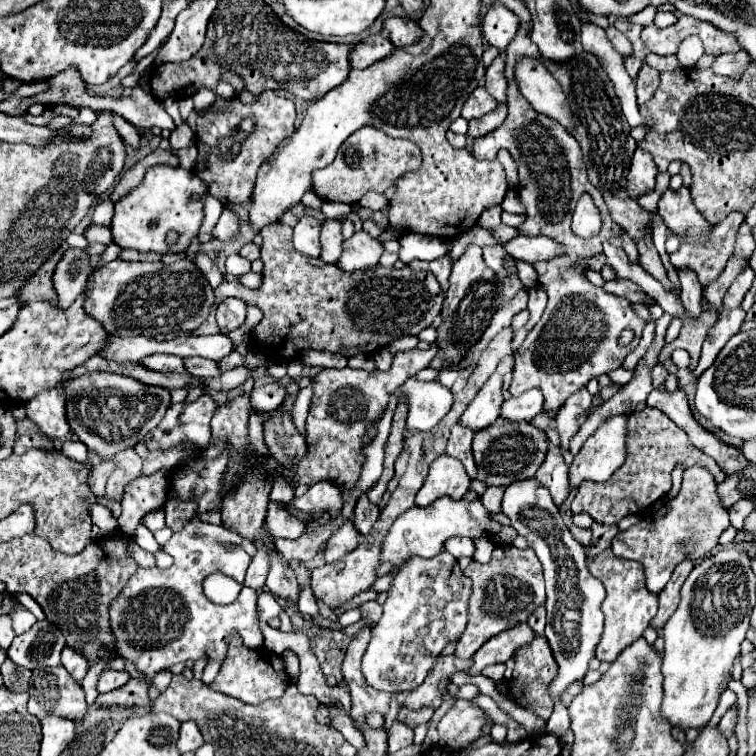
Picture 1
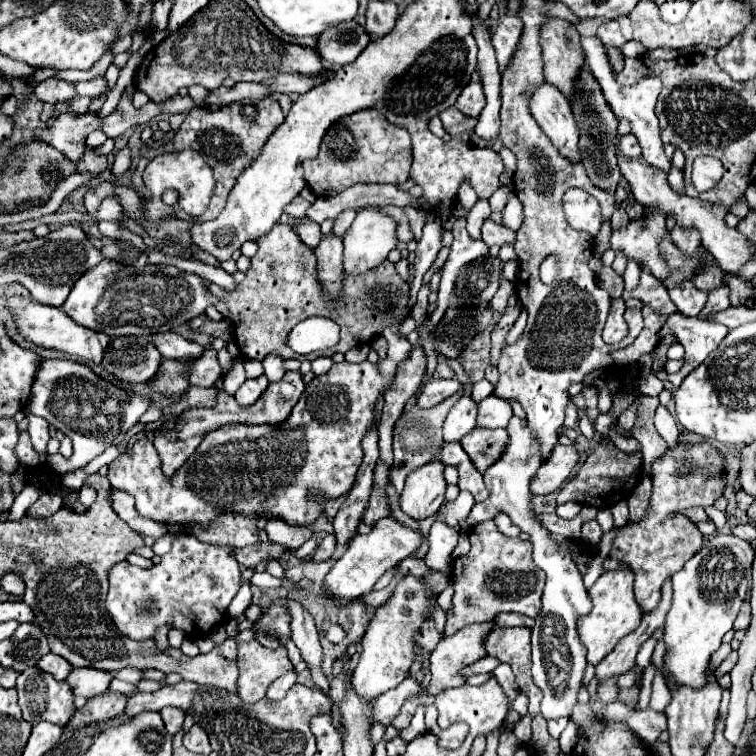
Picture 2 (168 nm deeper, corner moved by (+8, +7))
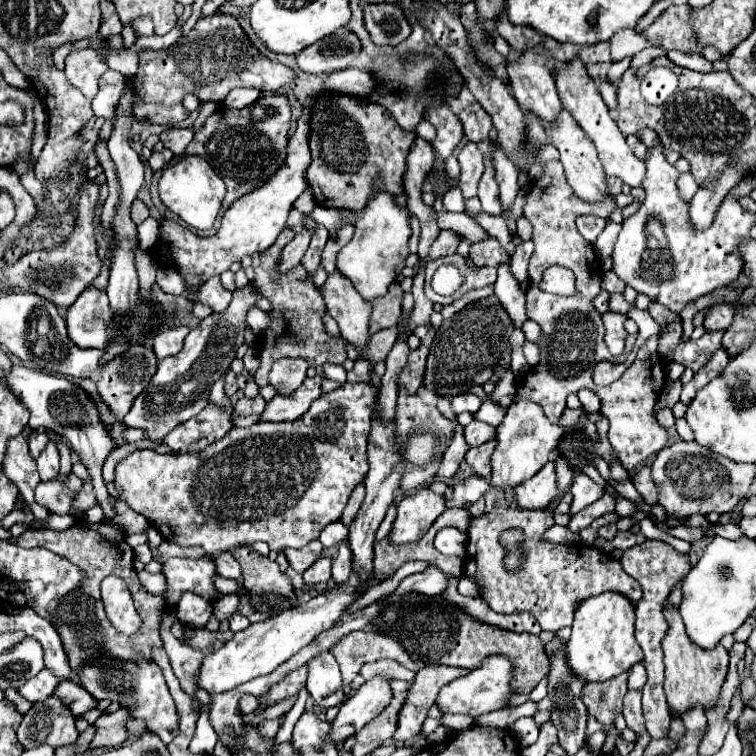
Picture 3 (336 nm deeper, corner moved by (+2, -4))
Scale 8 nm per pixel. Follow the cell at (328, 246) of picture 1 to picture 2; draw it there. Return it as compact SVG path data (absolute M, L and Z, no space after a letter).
M335 234L323 236L319 246L315 248L317 256L317 266L319 266L319 280L323 282L325 290L329 296L337 298L341 292L341 282L343 282L343 240Z

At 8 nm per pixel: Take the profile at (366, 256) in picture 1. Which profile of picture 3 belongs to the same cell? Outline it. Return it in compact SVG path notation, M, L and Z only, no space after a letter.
M379 189L371 195L367 207L363 209L363 215L355 221L353 239L337 253L337 271L353 283L353 287L361 293L365 301L383 297L387 293L387 287L405 267L405 259L409 255L409 237L411 227L407 211L395 205L389 191Z

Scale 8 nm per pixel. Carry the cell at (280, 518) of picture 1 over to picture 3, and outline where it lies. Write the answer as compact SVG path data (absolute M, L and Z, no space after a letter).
M311 541L311 543L307 543L301 549L285 549L283 553L285 553L289 565L297 573L303 573L305 569L309 569L321 557L323 549L321 549L321 541Z

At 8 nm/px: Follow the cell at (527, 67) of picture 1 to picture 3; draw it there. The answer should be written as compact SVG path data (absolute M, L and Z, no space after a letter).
M561 111L559 119L551 125L549 133L551 133L551 143L561 153L561 163L565 167L565 177L567 177L569 185L573 187L575 195L579 199L587 201L587 203L601 203L607 197L611 197L609 189L607 189L607 183L605 183L605 169L603 169L603 163L599 163L595 145L591 143L591 139L587 139L583 129L577 127L575 119L571 119L571 115L567 115L567 111Z

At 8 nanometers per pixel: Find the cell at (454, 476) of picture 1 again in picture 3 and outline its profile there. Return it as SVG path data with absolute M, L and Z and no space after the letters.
M427 487L403 497L403 501L397 505L397 517L387 537L389 543L403 545L419 541L443 511L443 495L437 495Z

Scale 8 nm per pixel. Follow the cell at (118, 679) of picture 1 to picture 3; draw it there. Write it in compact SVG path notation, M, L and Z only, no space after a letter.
M61 681L57 687L55 687L55 691L53 691L53 695L77 717L77 715L83 715L85 711L89 711L89 709L93 709L97 703L95 703L95 699L91 699L91 695L87 695L87 691L83 691L81 687L79 687L79 683L75 683L75 681Z

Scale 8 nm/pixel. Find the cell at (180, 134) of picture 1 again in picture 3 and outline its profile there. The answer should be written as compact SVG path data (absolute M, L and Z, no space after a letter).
M163 149L161 153L153 153L147 163L149 163L149 167L151 167L153 171L159 171L159 169L163 169L171 159L173 159L173 153L171 153L169 149Z

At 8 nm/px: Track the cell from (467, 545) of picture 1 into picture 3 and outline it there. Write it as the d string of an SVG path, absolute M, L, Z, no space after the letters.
M445 527L435 535L435 549L443 555L465 557L467 553L467 535L455 527Z

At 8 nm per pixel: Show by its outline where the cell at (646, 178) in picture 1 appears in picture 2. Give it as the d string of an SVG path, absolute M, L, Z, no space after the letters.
M627 134L627 136L621 136L621 144L619 144L619 150L625 158L639 158L641 156L641 146L637 142L637 138L633 134Z

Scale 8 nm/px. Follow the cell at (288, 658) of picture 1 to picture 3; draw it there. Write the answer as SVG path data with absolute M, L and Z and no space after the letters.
M283 715L279 717L279 719L267 719L267 721L263 721L257 729L259 729L259 735L263 737L263 739L273 739L275 737L275 733L279 731L279 723L283 721Z

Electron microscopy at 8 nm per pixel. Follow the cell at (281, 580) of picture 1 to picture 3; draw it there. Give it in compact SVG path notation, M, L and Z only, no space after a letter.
M325 651L311 659L307 665L309 665L307 691L311 693L315 703L323 709L341 705L345 701L345 693L339 663L335 661L335 657L329 651Z

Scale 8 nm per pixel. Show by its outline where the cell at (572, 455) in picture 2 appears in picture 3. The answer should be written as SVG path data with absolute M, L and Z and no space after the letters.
M549 461L537 475L517 485L515 501L521 509L545 509L547 503L557 495L555 483L555 463Z

